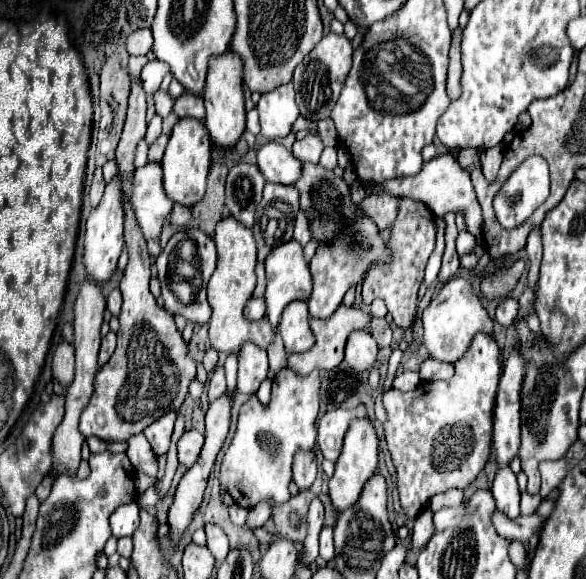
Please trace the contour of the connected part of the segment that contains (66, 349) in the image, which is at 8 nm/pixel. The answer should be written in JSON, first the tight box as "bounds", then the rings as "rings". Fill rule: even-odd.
{"bounds":[52,342,74,386],"rings":[[[60,342],[54,358],[52,358],[52,372],[54,378],[62,386],[70,386],[74,380],[74,346],[68,342]]]}

